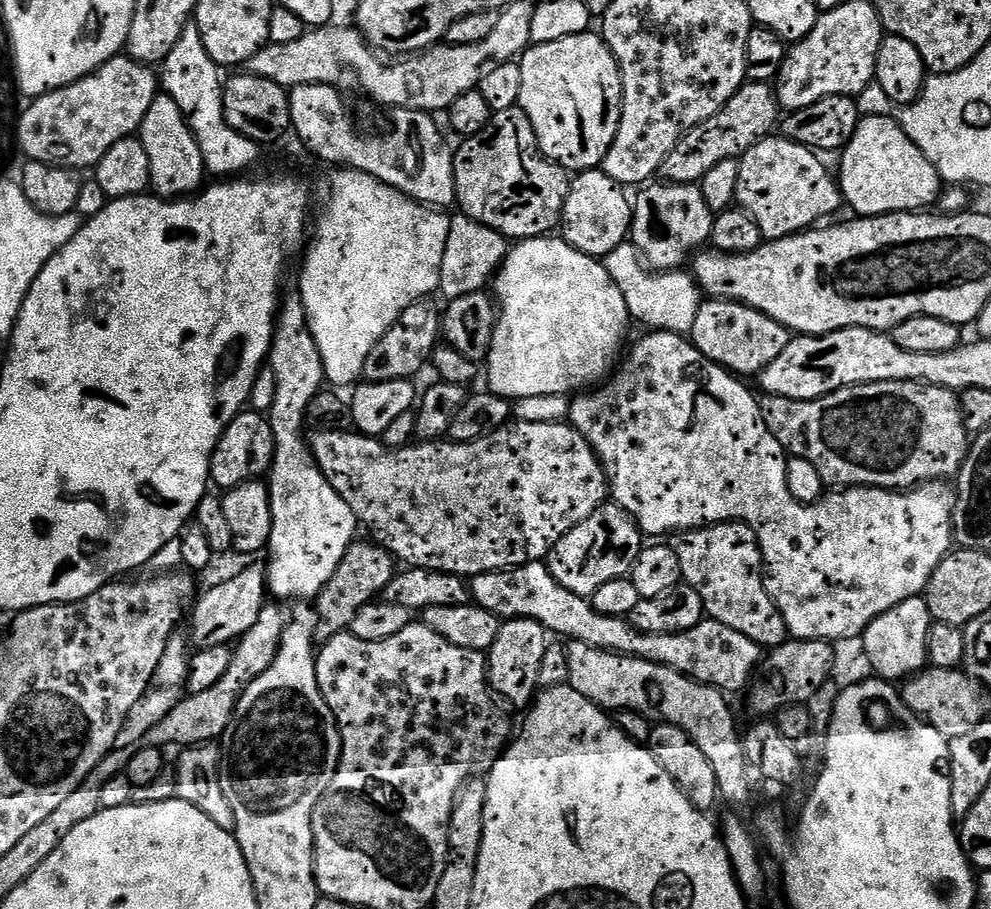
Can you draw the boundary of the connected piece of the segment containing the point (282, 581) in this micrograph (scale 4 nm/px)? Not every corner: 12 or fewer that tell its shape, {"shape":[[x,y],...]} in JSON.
{"shape":[[299,291],[276,310],[266,588],[315,601],[357,539],[308,448],[322,354]]}

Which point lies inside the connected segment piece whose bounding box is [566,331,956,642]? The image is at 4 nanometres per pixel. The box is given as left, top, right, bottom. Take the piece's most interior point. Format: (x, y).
(682, 440)

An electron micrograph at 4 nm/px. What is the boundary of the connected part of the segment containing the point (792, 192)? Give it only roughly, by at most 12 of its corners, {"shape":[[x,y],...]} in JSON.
{"shape":[[767,136],[738,170],[736,204],[765,241],[842,208],[811,148]]}

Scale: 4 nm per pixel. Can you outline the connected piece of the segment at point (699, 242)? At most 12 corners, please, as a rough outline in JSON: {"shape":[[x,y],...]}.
{"shape":[[699,183],[634,196],[630,240],[647,267],[683,269],[711,241]]}

